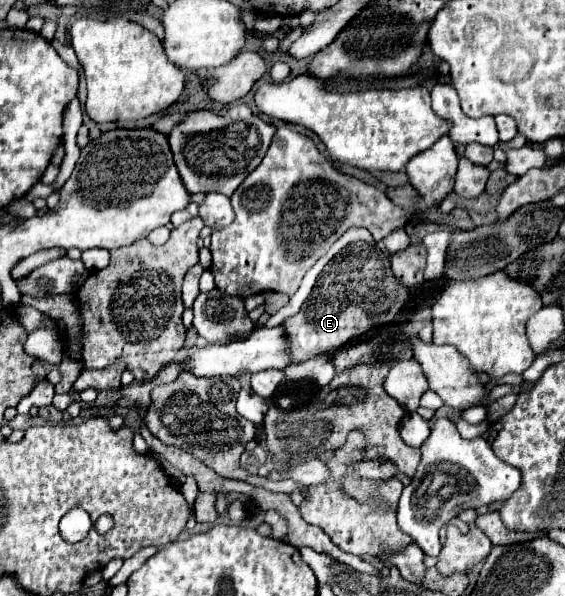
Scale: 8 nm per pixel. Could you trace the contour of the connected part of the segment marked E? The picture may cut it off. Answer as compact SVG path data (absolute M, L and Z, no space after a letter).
M355 241L347 245L325 265L301 311L281 325L291 345L291 363L303 363L317 355L331 353L355 337L393 323L407 299L409 289L393 277L389 259L377 243Z

